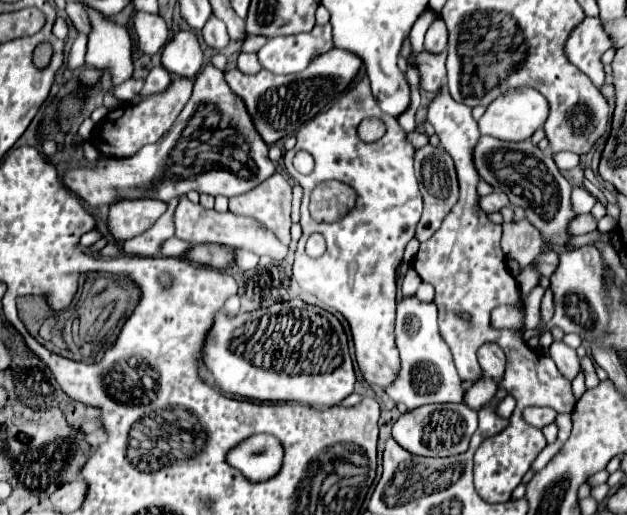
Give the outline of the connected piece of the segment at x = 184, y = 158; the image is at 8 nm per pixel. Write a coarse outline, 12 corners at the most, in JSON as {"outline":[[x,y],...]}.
{"outline":[[207,63],[171,129],[127,159],[67,167],[97,211],[235,197],[275,173],[223,71]]}

